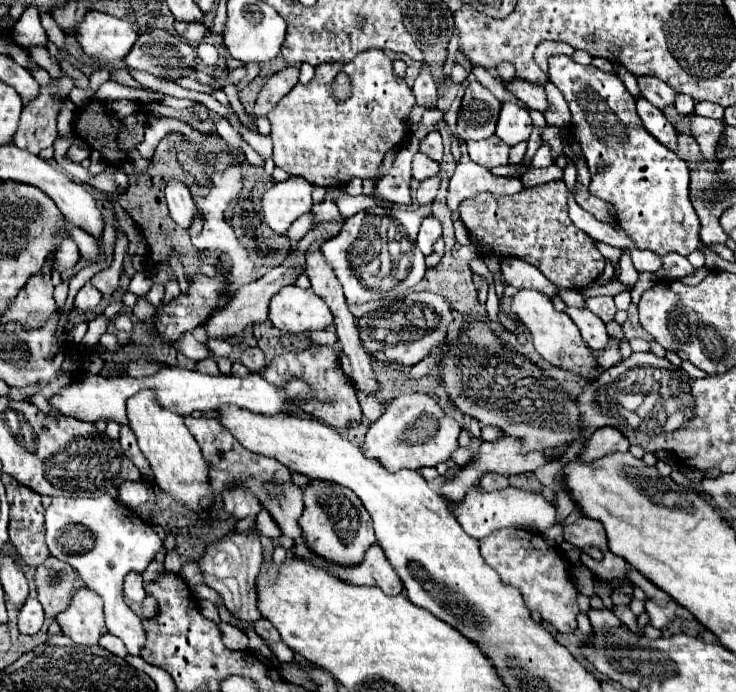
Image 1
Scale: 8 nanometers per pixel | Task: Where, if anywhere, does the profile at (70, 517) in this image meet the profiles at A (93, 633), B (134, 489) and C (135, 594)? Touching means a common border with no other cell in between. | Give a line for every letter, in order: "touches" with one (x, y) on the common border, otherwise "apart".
A: touches (103, 605)
B: touches (125, 504)
C: touches (123, 583)

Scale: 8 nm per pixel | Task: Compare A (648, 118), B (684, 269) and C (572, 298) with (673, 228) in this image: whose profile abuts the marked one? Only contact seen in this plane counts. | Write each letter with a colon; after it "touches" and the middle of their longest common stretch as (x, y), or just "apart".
A: touches (650, 133)
B: touches (674, 252)
C: apart

